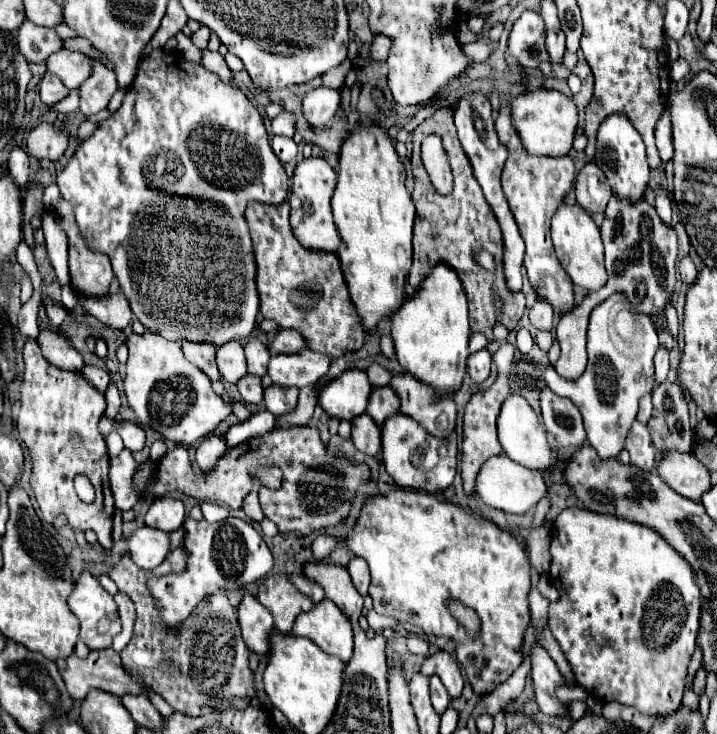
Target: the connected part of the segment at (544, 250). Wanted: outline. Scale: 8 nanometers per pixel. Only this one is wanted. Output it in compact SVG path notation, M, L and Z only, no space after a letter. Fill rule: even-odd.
M499 115L495 121L495 129L499 135L499 141L507 147L509 157L505 161L503 167L503 175L501 175L501 183L503 183L503 193L509 201L509 207L515 215L519 233L527 245L525 251L525 269L529 275L531 285L537 289L537 295L547 299L555 311L563 313L569 311L575 301L573 301L573 283L571 279L567 279L567 273L561 269L559 259L555 257L553 251L553 243L551 243L551 217L557 211L557 207L561 205L563 197L567 195L567 191L571 189L571 183L575 179L575 167L573 167L573 159L569 155L561 155L561 157L545 157L545 155L529 155L523 145L519 135L515 133L515 129L511 127L511 121L507 115Z

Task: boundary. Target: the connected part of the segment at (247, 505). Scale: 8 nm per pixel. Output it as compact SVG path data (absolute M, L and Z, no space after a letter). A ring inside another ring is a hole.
M247 495L241 509L243 509L245 515L247 515L249 519L253 519L253 521L261 522L264 519L264 513L260 502L257 501L257 495Z

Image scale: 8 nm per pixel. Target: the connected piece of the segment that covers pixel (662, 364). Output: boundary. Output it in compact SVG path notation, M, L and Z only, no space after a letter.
M659 345L657 353L655 353L655 377L657 383L661 383L669 373L669 351L665 351L663 345Z

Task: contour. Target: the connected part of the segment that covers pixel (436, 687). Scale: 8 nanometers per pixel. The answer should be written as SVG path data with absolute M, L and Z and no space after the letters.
M437 675L431 677L431 701L439 715L449 707L449 693Z

